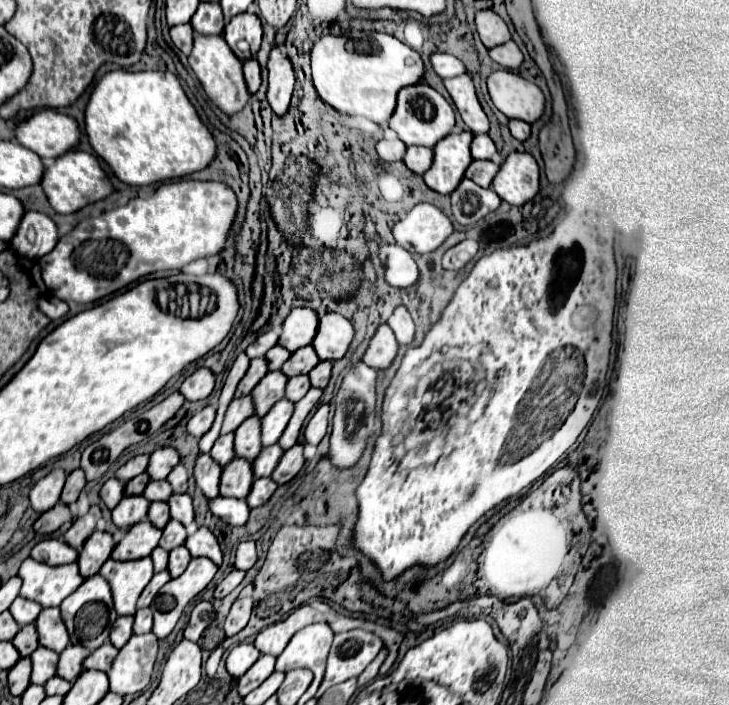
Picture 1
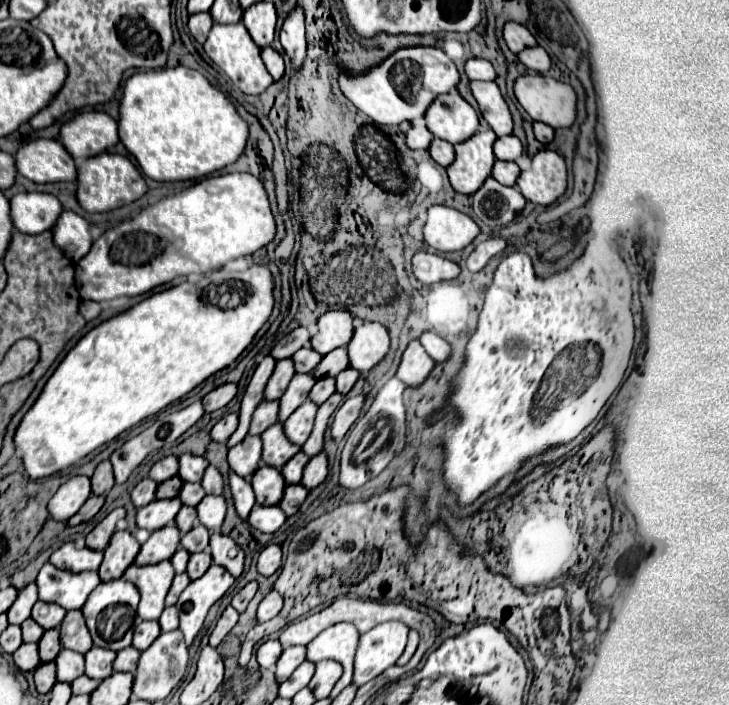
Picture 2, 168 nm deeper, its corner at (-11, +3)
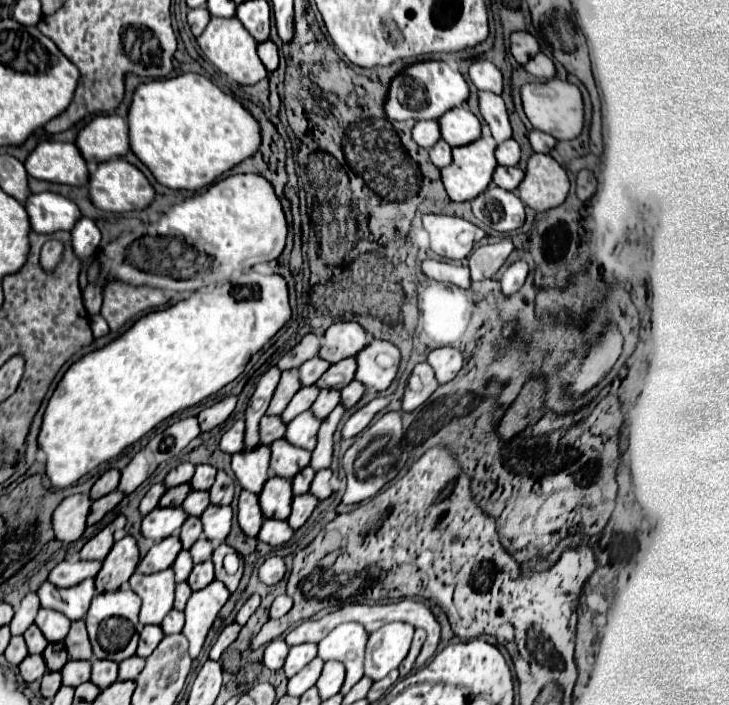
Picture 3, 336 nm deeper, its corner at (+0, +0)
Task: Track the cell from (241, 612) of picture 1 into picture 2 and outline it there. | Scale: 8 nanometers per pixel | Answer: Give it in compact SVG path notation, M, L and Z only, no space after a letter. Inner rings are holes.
M272 590L258 606L258 622L266 622L266 620L272 620L272 616L276 616L284 606L284 598Z

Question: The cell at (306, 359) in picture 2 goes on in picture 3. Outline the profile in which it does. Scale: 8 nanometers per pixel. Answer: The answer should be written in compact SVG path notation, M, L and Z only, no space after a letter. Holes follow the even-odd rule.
M309 359L305 361L301 367L299 367L299 379L301 379L301 385L313 385L321 373L325 373L329 369L329 363L323 361L323 359Z

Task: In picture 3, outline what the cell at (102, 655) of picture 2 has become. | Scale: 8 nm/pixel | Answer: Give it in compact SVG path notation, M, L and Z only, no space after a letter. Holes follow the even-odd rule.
M93 659L91 681L97 683L97 687L101 687L101 689L115 683L117 681L117 663L107 661L107 659Z

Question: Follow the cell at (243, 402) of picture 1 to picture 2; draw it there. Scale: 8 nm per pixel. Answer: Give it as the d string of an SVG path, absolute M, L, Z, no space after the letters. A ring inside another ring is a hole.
M264 400L264 404L260 404L260 408L254 412L252 416L252 424L250 424L250 434L262 434L264 428L270 428L272 424L278 422L278 400L268 402Z

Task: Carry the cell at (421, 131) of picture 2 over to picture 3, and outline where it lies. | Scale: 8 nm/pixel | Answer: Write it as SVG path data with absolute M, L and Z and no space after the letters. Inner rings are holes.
M433 119L433 121L417 121L417 125L415 125L413 131L411 131L411 139L413 139L419 147L431 149L431 147L441 139L437 121L435 121L435 119Z

